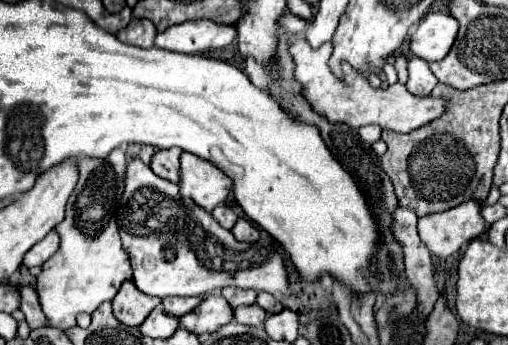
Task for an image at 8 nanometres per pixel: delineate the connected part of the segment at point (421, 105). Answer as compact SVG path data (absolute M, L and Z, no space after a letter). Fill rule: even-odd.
M286 33L288 35L288 51L294 59L296 71L294 79L302 83L302 91L306 91L306 99L320 115L326 115L332 123L346 123L350 127L364 127L364 125L380 125L382 129L392 129L398 133L410 133L424 123L440 117L444 113L444 101L434 97L416 97L404 85L394 83L388 87L374 89L364 75L354 71L348 63L342 63L342 79L336 77L330 67L328 59L332 53L332 43L324 43L322 47L314 49L302 35Z

